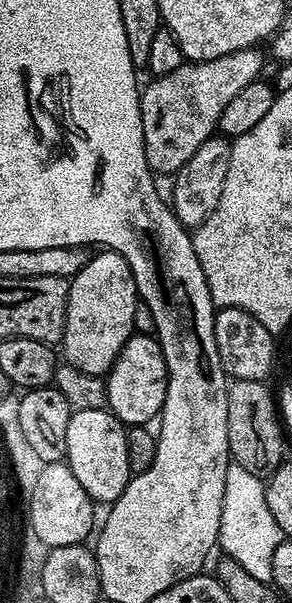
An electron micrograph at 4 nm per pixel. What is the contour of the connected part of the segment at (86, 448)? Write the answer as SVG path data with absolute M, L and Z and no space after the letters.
M108 409L75 410L67 424L67 452L65 462L75 472L79 484L94 503L111 504L127 488L130 480L127 464L127 430Z

